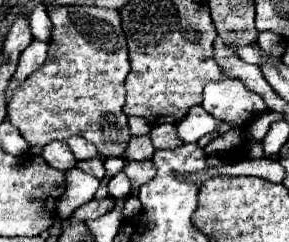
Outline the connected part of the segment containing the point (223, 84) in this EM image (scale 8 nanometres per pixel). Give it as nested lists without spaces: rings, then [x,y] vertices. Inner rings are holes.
[[[223,72],[217,82],[205,84],[203,108],[213,116],[237,126],[245,126],[267,112],[263,98],[227,72]]]

